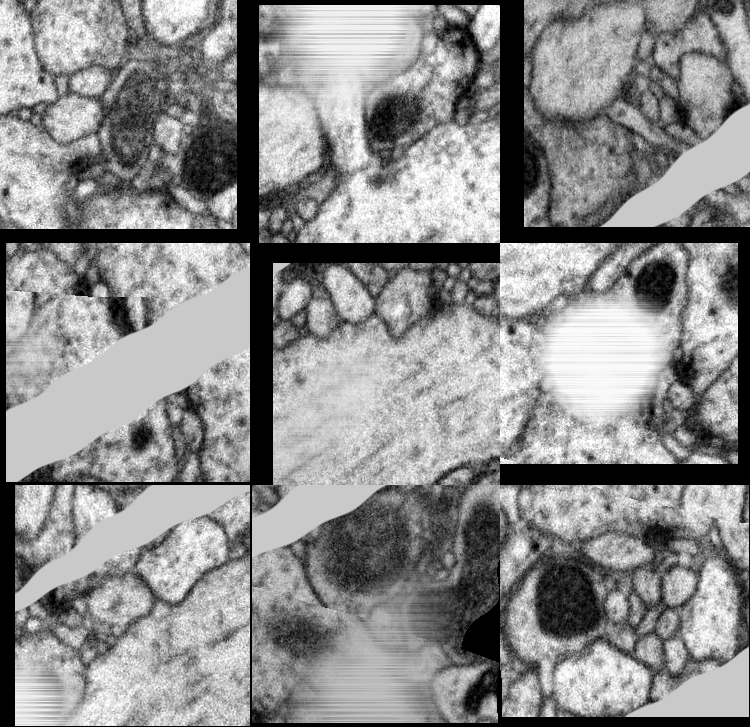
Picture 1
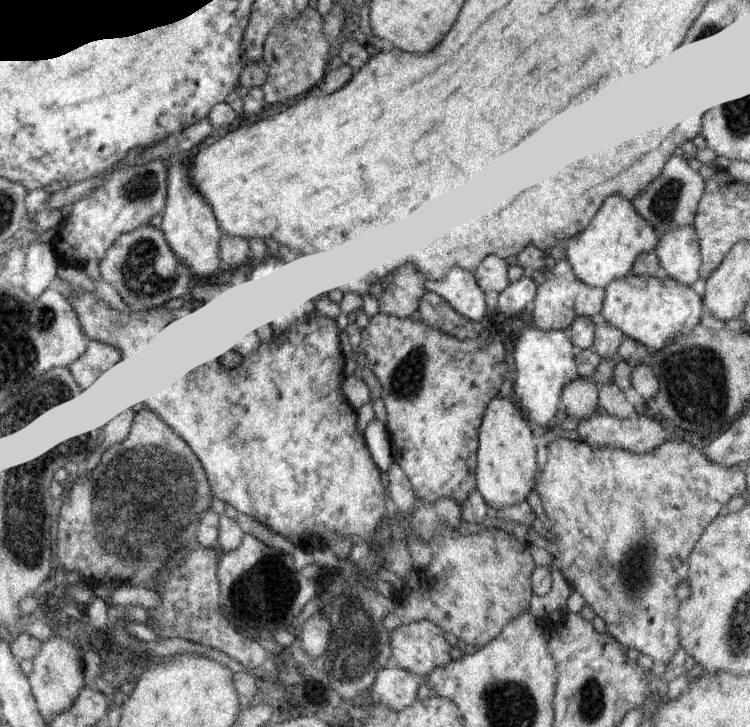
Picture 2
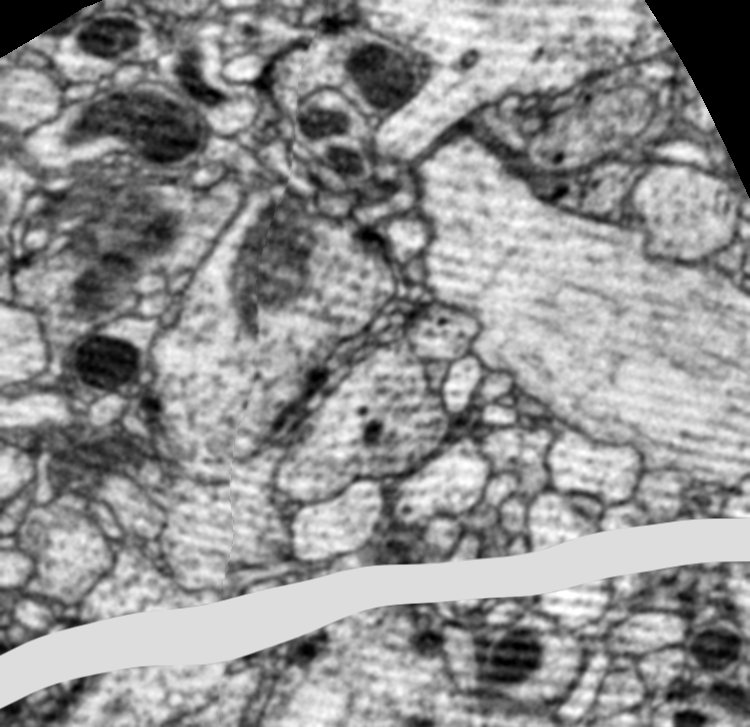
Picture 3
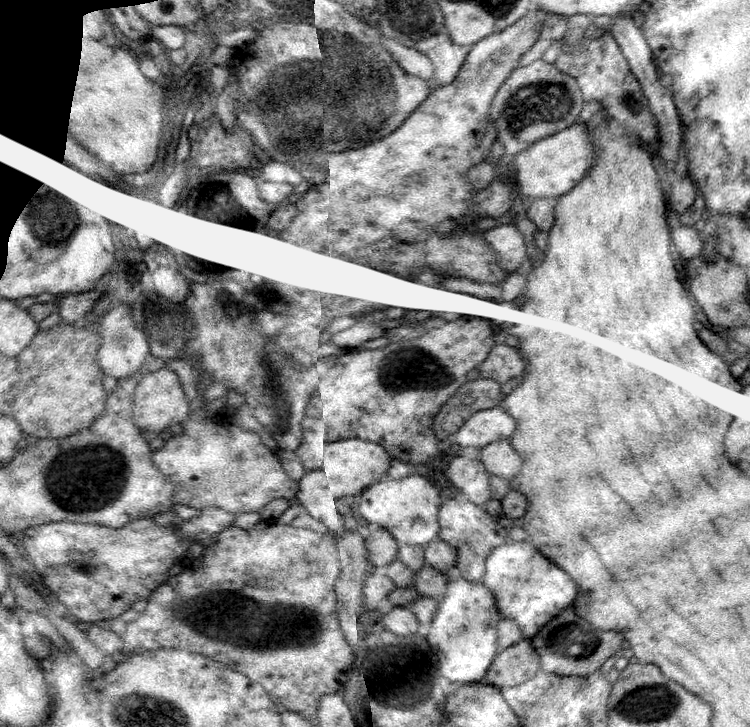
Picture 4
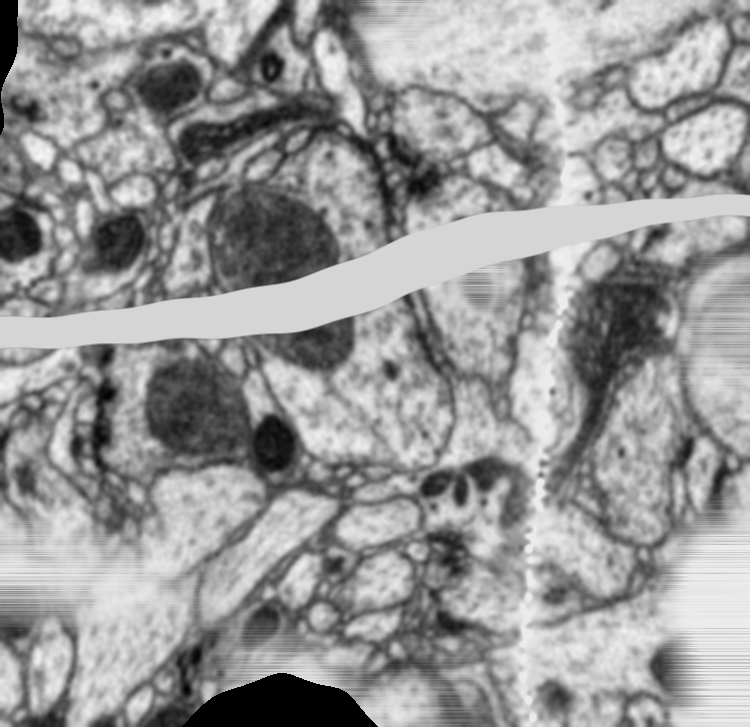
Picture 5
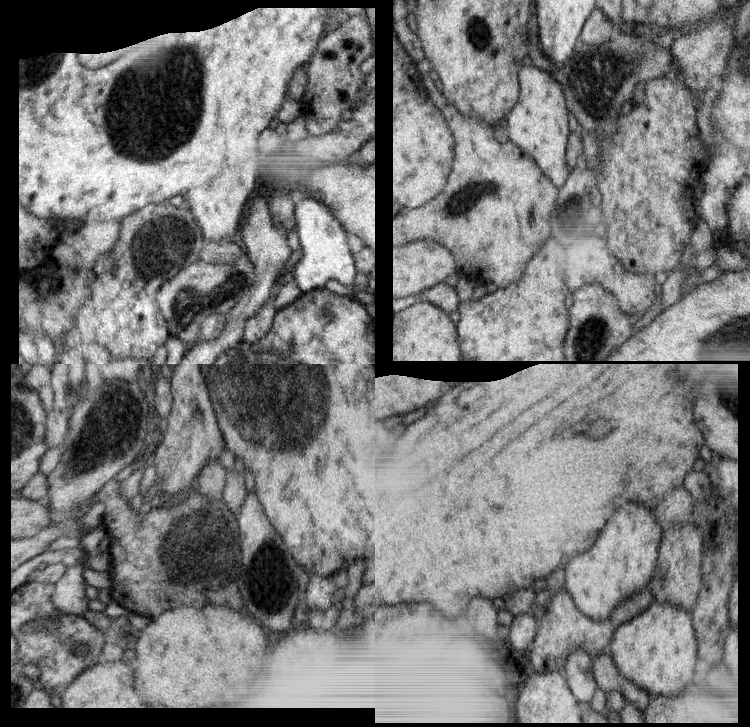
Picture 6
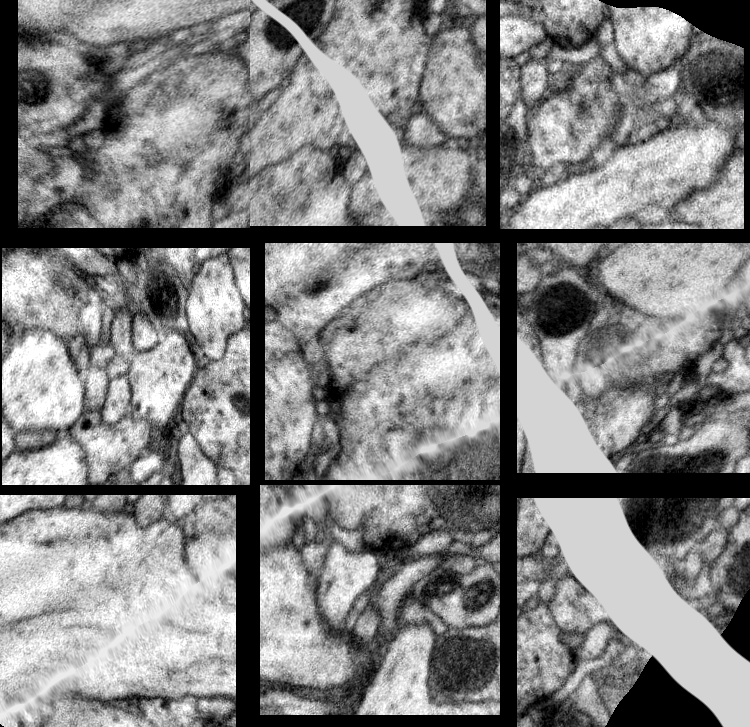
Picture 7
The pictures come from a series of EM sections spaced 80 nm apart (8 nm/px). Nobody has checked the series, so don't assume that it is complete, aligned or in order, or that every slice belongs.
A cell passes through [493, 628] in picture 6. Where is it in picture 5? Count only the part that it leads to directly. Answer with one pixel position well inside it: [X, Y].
[517, 122]

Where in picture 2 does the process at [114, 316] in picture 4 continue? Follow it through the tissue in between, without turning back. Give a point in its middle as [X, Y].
[396, 688]

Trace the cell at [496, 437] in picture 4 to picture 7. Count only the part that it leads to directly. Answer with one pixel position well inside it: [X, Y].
[199, 476]

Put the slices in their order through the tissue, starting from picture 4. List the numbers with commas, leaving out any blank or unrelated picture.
4, 2, 1, 3, 7, 6, 5

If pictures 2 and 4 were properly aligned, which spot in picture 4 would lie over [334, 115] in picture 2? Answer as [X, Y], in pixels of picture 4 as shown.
[674, 325]

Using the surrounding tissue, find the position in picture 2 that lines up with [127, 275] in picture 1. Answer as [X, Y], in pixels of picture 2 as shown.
[355, 477]

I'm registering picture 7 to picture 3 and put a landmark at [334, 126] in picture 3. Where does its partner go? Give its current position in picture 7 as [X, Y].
[467, 595]

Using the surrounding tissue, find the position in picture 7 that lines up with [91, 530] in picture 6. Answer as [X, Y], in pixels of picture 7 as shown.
[714, 404]

